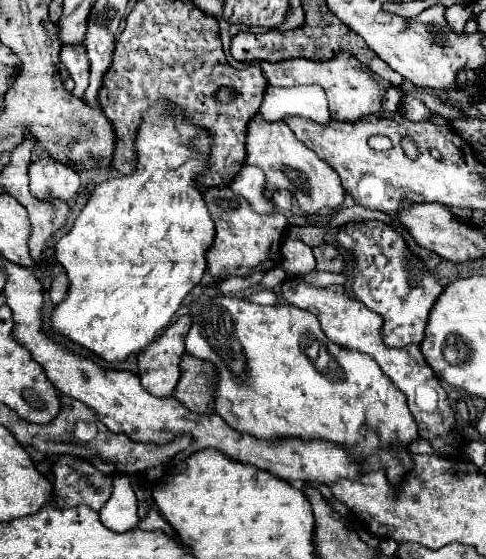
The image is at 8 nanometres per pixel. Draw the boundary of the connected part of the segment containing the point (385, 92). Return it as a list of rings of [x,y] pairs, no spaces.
[[[341,52],[329,60],[285,60],[285,62],[259,62],[263,74],[267,76],[271,86],[299,86],[299,84],[319,84],[329,100],[329,112],[333,120],[357,120],[363,114],[379,112],[379,110],[397,110],[399,102],[403,98],[403,92],[397,86],[385,84],[383,78],[377,74],[371,74],[367,68],[361,66],[361,62],[349,54]]]

